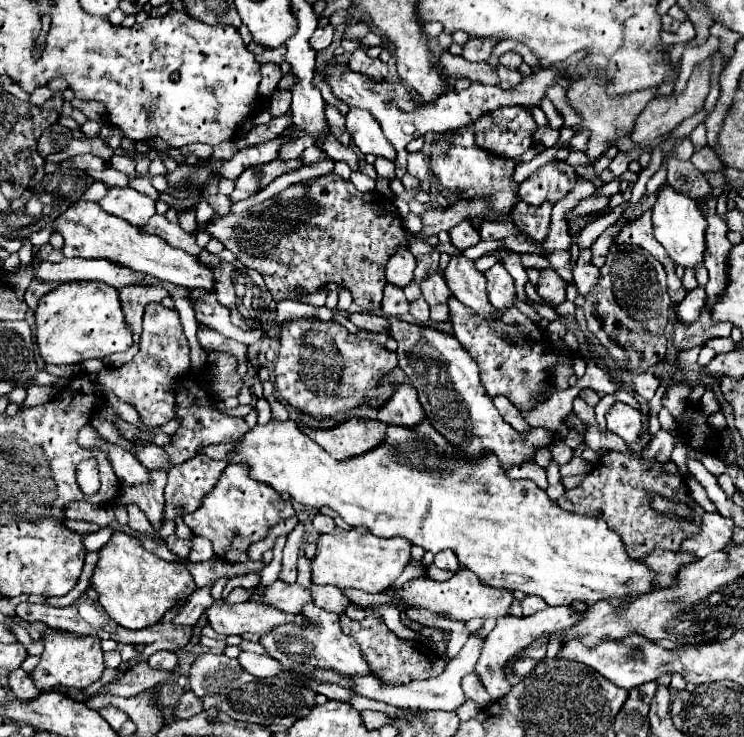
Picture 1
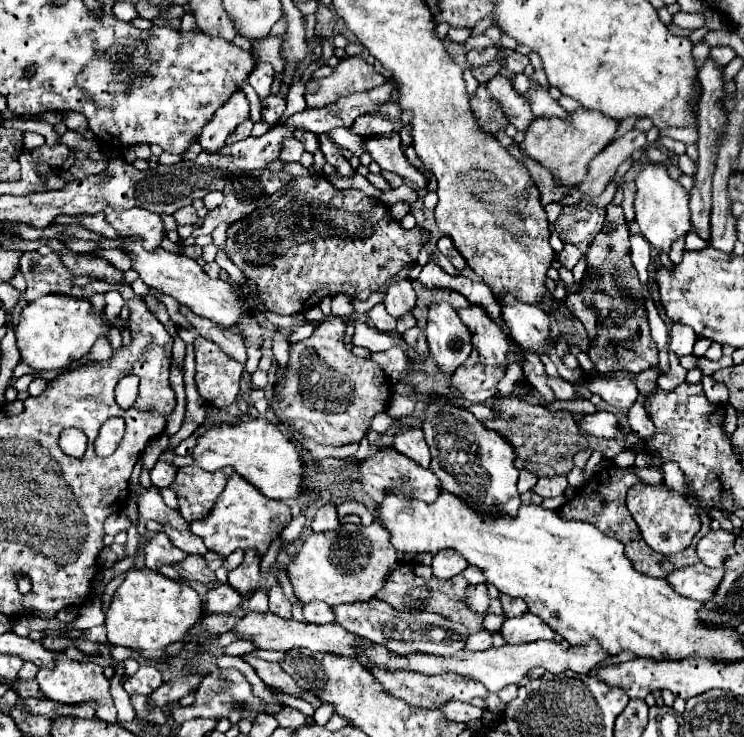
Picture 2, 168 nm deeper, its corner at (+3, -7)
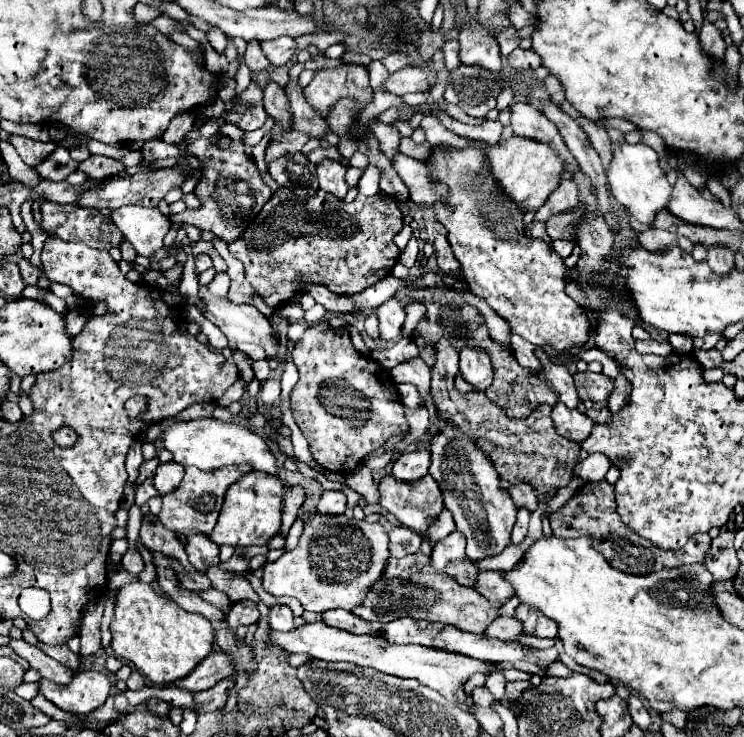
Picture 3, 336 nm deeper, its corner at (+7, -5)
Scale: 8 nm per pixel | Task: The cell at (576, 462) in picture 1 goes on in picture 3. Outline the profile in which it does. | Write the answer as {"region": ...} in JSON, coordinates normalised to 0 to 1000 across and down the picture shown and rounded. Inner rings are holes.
{"region":[[[694,657],[683,662],[683,670],[688,670],[688,681],[694,681],[696,689],[710,689],[712,695],[718,695],[723,689],[720,681],[720,668],[715,659],[710,657]]]}

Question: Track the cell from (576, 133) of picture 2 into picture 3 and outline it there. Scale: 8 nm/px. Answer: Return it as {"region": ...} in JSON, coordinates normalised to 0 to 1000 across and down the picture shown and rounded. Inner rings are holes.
{"region":[[[688,185],[675,195],[664,195],[656,204],[656,214],[661,225],[661,239],[667,239],[669,244],[669,255],[704,288],[720,288],[734,274],[734,269],[750,255],[753,233],[758,231],[758,220],[742,198],[699,185]]]}

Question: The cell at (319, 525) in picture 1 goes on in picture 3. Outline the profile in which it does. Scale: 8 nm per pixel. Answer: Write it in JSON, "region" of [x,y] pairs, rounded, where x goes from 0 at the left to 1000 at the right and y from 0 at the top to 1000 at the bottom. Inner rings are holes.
{"region":[[[438,665],[427,681],[427,695],[462,697],[465,695],[465,670],[457,665]]]}

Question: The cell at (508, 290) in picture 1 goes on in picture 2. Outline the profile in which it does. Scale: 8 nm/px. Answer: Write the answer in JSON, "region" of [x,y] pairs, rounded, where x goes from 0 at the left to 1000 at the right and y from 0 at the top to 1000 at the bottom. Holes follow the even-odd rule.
{"region":[[[683,402],[672,418],[680,442],[685,445],[685,456],[699,469],[720,480],[734,475],[731,461],[739,459],[739,431],[734,423],[712,412],[699,412],[699,407],[688,407],[688,402]]]}

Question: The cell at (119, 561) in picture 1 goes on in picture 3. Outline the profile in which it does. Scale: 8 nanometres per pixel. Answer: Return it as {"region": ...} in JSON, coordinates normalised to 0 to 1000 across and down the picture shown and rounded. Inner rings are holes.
{"region":[[[177,790],[169,792],[156,809],[156,833],[148,847],[151,858],[151,882],[156,890],[180,901],[180,906],[194,915],[207,931],[231,931],[237,923],[250,920],[282,885],[288,877],[288,855],[277,839],[269,833],[255,833],[239,825],[234,817],[226,817],[204,801],[202,792]]]}

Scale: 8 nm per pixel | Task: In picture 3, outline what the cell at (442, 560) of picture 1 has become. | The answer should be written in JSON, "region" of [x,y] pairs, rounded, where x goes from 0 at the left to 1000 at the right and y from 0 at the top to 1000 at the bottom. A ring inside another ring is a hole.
{"region":[[[616,719],[602,725],[597,733],[589,733],[583,738],[583,744],[581,744],[581,763],[583,763],[583,768],[591,776],[597,776],[602,763],[621,760],[624,757],[624,741],[626,741],[626,730]]]}

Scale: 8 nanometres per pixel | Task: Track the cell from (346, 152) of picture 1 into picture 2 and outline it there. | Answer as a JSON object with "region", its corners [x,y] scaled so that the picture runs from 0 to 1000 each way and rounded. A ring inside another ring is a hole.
{"region":[[[398,176],[395,185],[409,195],[409,204],[422,209],[427,201],[430,201],[430,193],[427,193],[427,185],[419,182],[419,179],[409,179],[409,176]]]}

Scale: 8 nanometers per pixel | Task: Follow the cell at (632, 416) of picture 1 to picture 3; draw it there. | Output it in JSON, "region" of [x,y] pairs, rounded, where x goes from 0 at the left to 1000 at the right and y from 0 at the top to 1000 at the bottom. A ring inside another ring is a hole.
{"region":[[[750,545],[742,554],[742,573],[753,592],[772,597],[772,600],[782,600],[785,594],[790,594],[796,578],[798,578],[798,573],[788,562],[777,559],[777,556],[761,556],[761,551],[755,545]]]}

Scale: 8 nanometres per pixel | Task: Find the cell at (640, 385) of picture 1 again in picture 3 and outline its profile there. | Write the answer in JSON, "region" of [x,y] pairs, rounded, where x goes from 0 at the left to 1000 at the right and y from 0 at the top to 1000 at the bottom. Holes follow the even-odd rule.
{"region":[[[774,505],[772,507],[772,521],[777,526],[780,543],[796,543],[796,545],[815,545],[820,532],[823,532],[823,516],[815,513],[812,507],[798,507],[798,505]]]}

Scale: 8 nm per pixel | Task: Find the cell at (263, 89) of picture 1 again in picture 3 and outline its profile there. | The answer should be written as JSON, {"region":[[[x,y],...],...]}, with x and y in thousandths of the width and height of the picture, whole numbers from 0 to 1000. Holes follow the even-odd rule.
{"region":[[[333,57],[331,73],[328,73],[328,84],[339,98],[349,98],[349,95],[358,95],[363,90],[360,79],[349,68],[349,57]]]}

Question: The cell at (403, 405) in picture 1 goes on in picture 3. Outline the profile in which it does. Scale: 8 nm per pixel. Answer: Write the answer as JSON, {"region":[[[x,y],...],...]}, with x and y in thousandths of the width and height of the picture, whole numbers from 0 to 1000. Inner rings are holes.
{"region":[[[573,611],[538,616],[527,630],[527,646],[538,654],[556,654],[575,643],[575,632],[578,632],[578,616]]]}

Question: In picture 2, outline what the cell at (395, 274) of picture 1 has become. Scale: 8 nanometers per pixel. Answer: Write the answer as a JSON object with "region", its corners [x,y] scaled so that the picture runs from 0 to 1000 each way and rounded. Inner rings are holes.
{"region":[[[535,380],[535,383],[524,385],[524,391],[516,402],[516,415],[530,431],[538,431],[540,426],[551,423],[556,412],[559,412],[559,399],[554,393],[551,380]]]}

